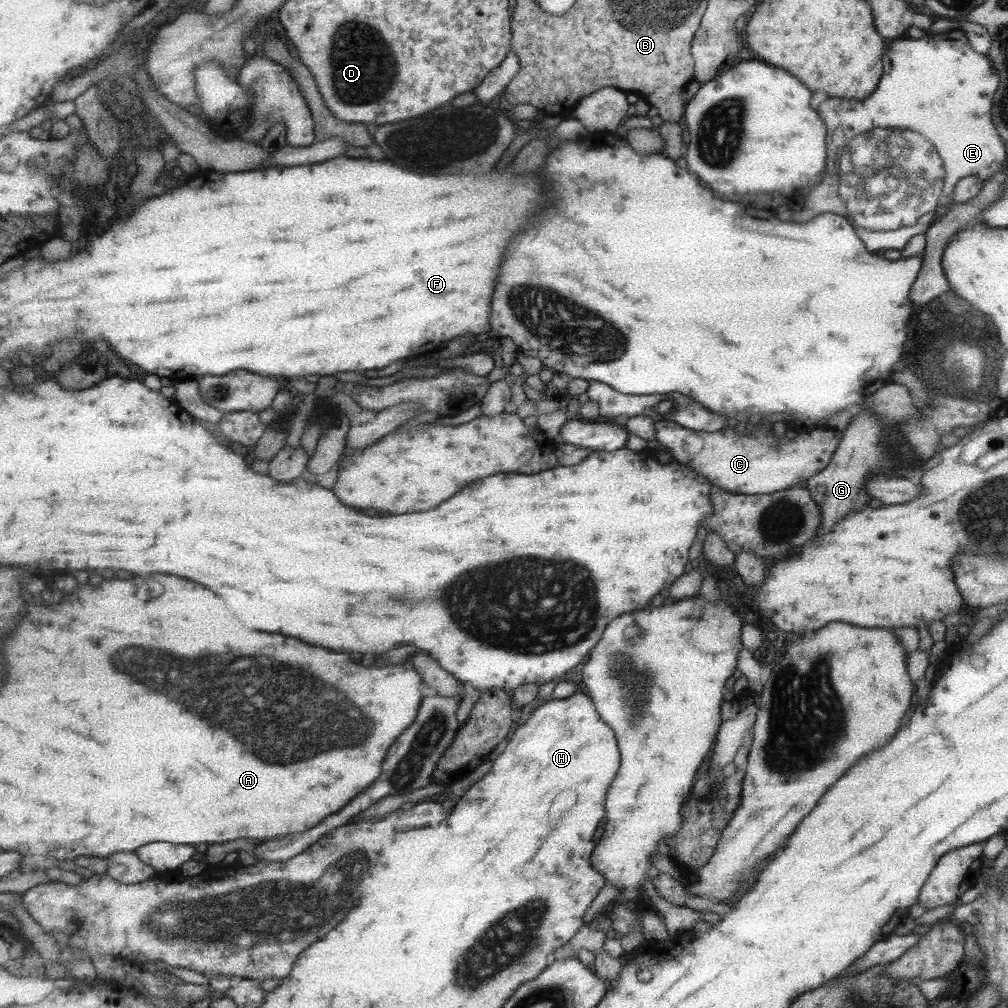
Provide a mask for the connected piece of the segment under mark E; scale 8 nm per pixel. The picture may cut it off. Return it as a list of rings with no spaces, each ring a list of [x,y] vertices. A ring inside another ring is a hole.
[[[926,34],[917,39],[905,36],[891,42],[889,54],[885,54],[885,74],[881,74],[873,94],[860,101],[839,98],[837,102],[837,98],[827,98],[819,104],[817,110],[825,114],[827,122],[825,171],[821,174],[821,181],[809,193],[794,195],[787,200],[791,220],[803,224],[824,212],[841,215],[853,224],[861,242],[873,252],[900,251],[915,234],[927,232],[933,219],[942,215],[947,204],[952,202],[958,181],[975,177],[983,182],[999,172],[1005,158],[1003,139],[991,124],[993,92],[999,84],[995,72],[991,61],[974,51],[969,41]]]

